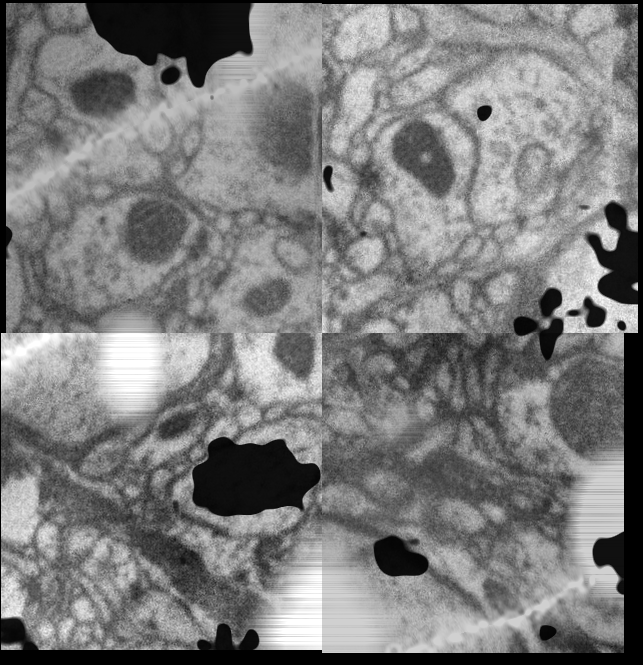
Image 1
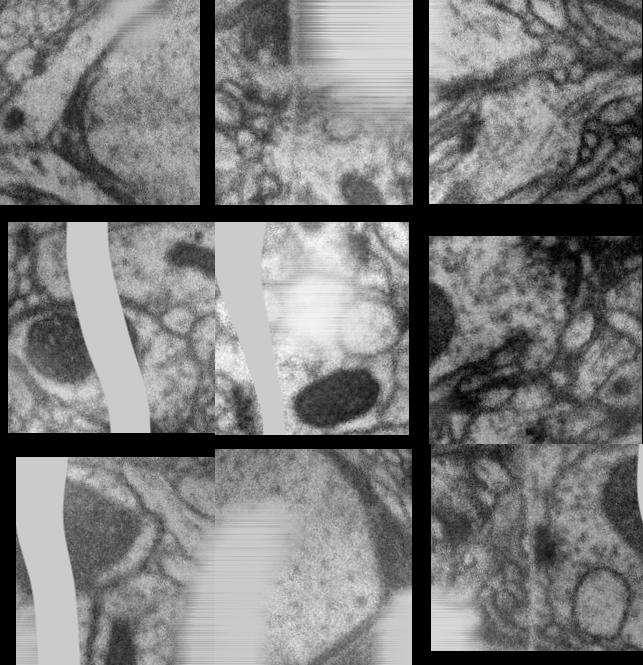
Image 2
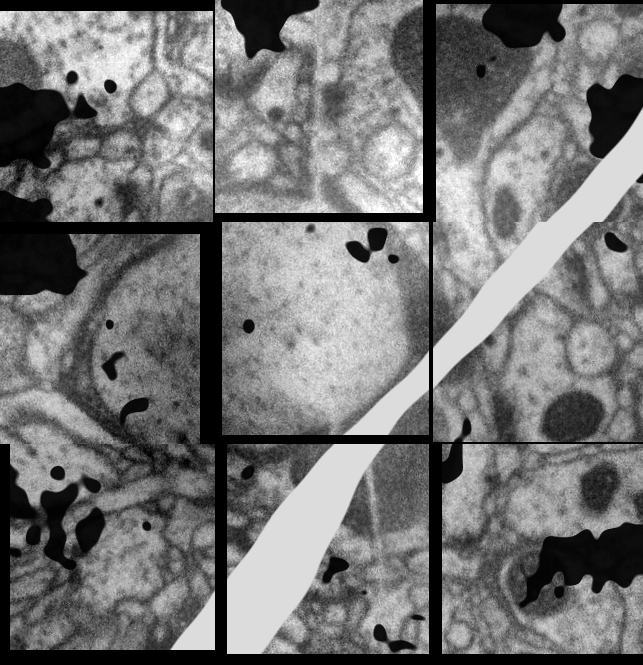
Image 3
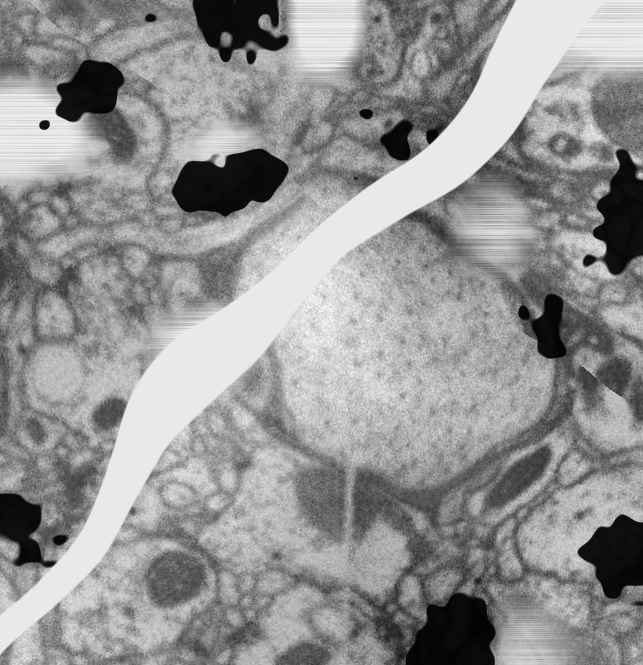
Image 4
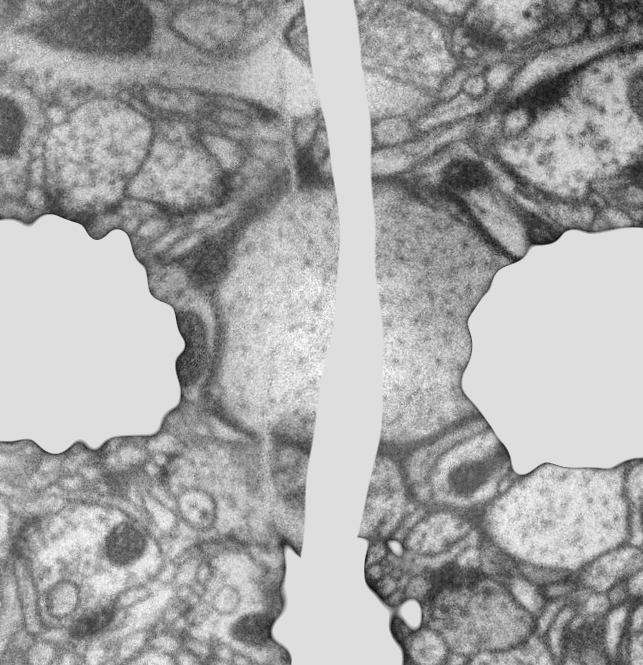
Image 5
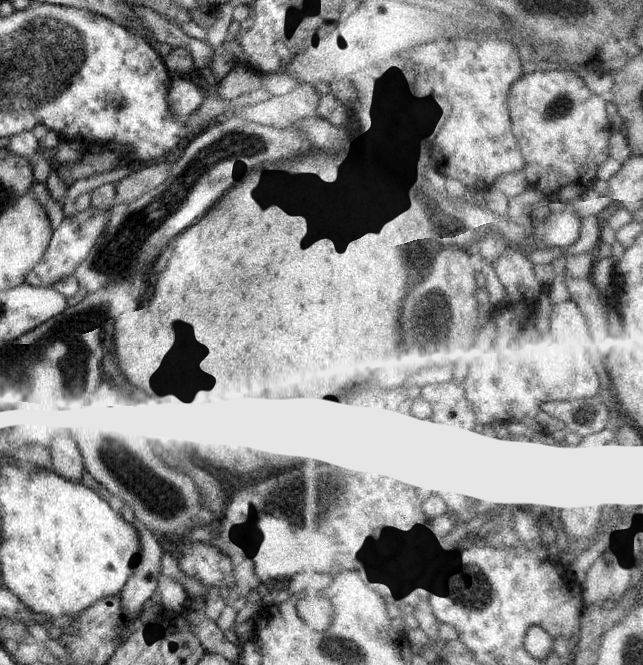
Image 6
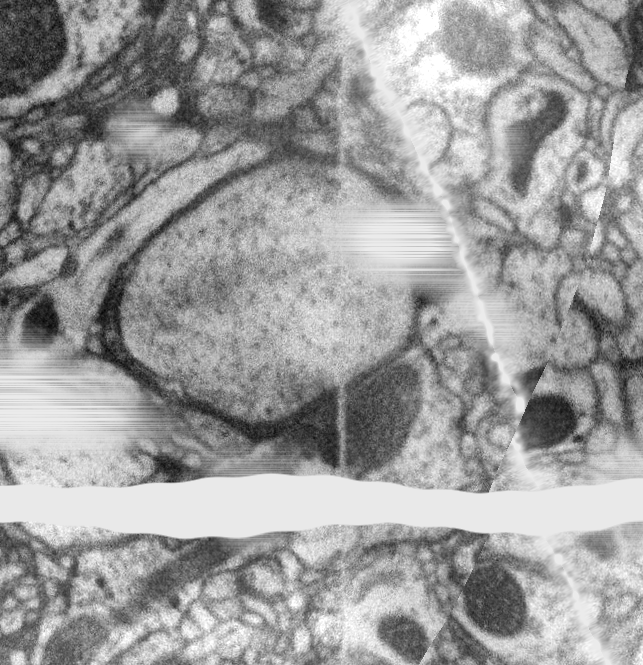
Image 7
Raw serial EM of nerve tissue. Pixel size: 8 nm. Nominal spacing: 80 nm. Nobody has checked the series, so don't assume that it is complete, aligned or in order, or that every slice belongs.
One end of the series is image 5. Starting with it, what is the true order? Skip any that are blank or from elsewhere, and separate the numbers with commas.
5, 6, 4, 1, 7, 2, 3

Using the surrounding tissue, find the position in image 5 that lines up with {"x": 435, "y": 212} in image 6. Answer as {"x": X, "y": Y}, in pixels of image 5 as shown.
{"x": 231, "y": 239}

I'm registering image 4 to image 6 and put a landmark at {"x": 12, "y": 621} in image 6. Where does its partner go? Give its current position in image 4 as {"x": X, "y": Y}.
{"x": 628, "y": 592}

